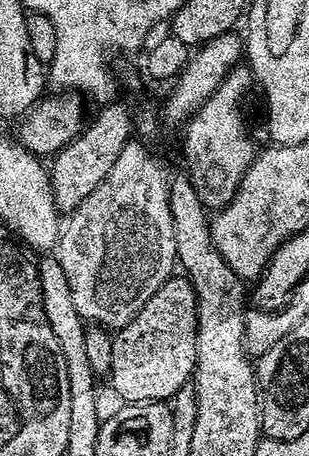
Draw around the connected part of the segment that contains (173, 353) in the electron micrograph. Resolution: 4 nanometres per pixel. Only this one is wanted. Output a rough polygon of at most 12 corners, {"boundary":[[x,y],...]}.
{"boundary":[[170,277],[112,340],[125,404],[196,369],[196,294]]}

